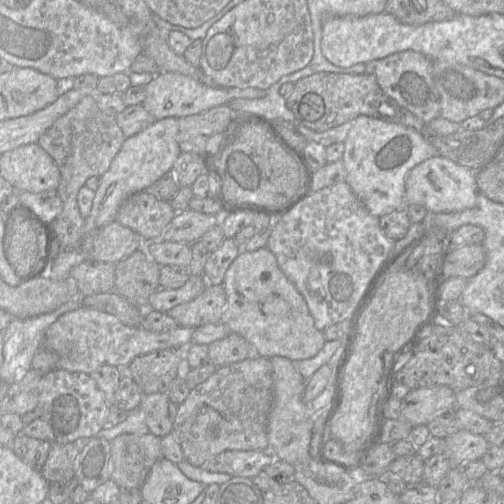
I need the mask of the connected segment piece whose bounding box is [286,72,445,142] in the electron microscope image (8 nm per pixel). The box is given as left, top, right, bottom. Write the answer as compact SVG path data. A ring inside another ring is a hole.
M319 72L319 73L312 74L310 76L307 76L305 78L302 78L295 83L293 91L286 101L286 107L292 111L296 120L299 121L300 124L302 124L304 127L311 129L313 131L316 131L316 132L327 131L329 129L340 126L343 123L347 123L347 122L355 119L357 116L366 115L369 117L378 118L378 119L386 121L386 122L401 124L401 125L407 126L409 128L413 128L416 131L418 131L419 133L421 133L429 142L430 142L431 136L445 136L445 135L432 135L431 133L429 133L427 124L421 118L417 117L412 112L410 112L406 108L399 105L393 98L387 96L383 92L381 87L379 86L378 82L376 80L376 77L374 75L370 75L370 74L366 74L366 73L364 73L364 74L340 74L340 73Z

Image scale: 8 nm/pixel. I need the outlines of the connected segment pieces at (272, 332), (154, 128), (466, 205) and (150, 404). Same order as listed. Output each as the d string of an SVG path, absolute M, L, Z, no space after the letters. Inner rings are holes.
M267 247L253 252L242 250L227 269L223 287L226 292L226 307L220 322L227 325L232 333L254 345L261 357L270 359L281 356L291 361L300 361L314 357L323 348L326 342L324 333L315 327L307 302L280 269L275 255Z
M164 118L125 139L107 171L99 177L91 212L85 218L85 236L94 237L102 227L115 220L120 206L129 196L145 191L147 187L172 170L178 156L183 153L178 145L178 130L178 119Z
M440 155L412 168L406 176L405 187L406 204L421 205L433 213L459 212L473 208L479 193L475 171Z
M166 393L143 395L140 403L149 433L160 438L173 432L173 421L169 417L168 404L169 398Z

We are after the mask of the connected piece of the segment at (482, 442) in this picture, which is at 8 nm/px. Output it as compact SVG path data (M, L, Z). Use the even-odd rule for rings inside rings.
M458 430L445 438L445 454L457 467L462 462L480 460L489 449L490 444L484 435Z

